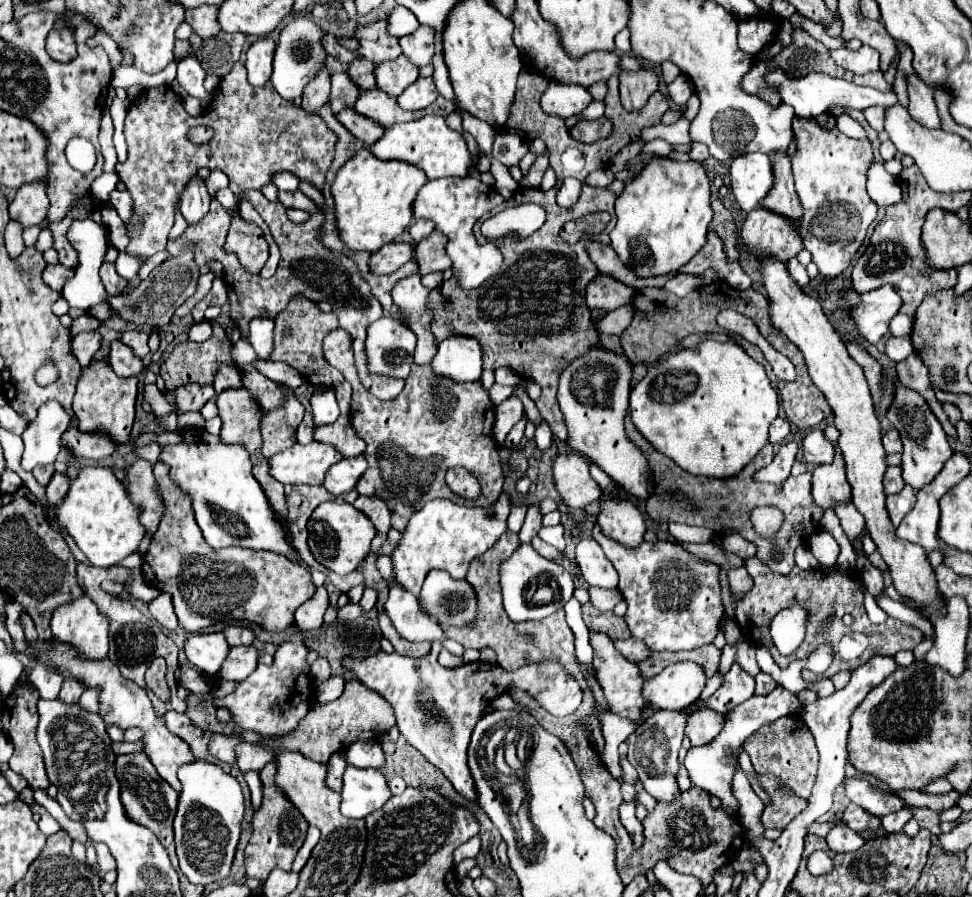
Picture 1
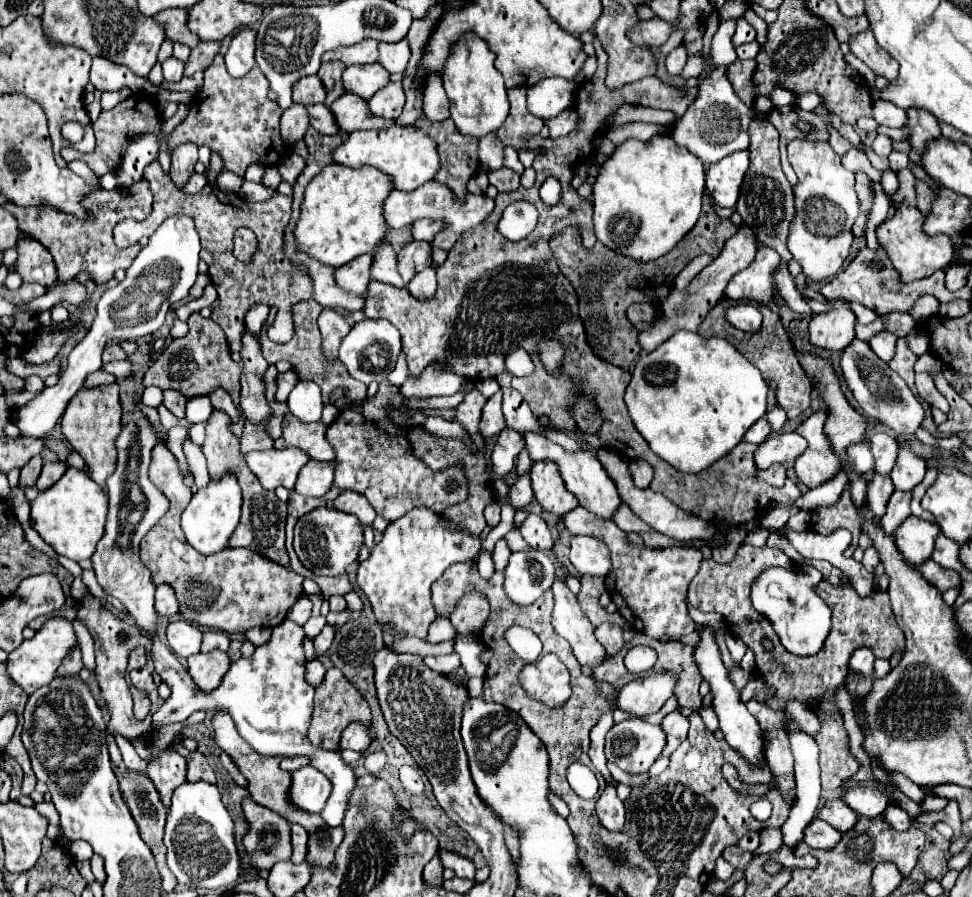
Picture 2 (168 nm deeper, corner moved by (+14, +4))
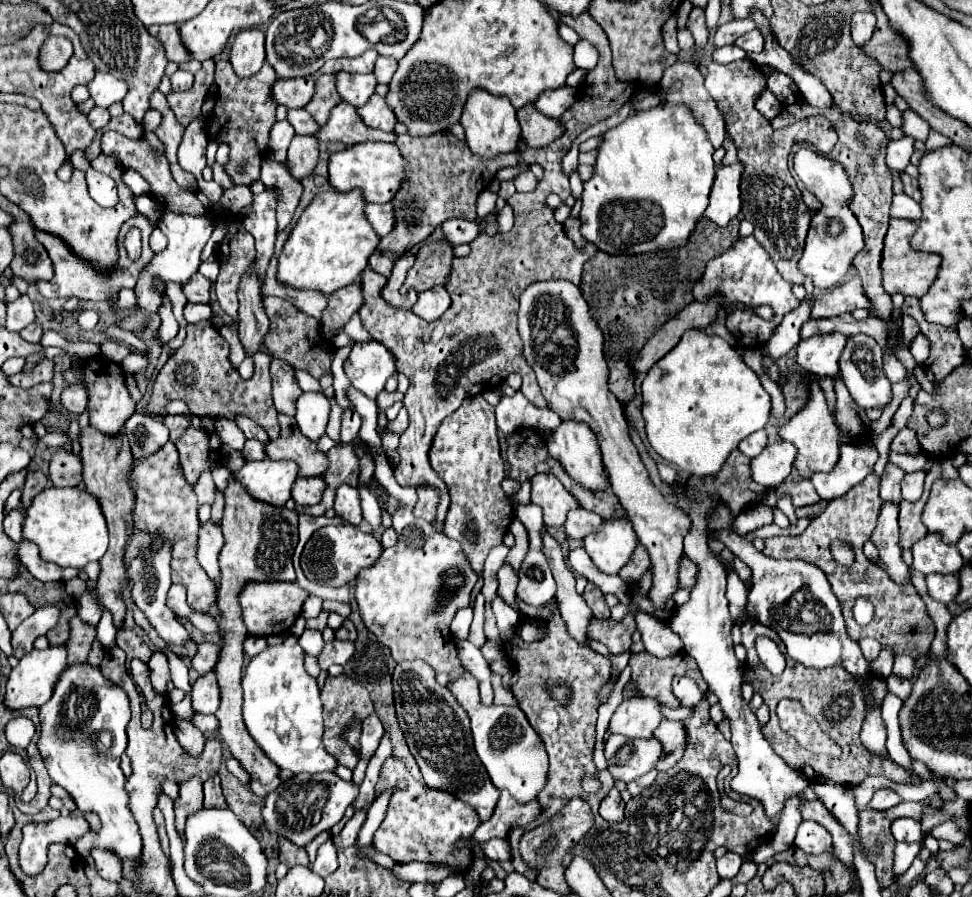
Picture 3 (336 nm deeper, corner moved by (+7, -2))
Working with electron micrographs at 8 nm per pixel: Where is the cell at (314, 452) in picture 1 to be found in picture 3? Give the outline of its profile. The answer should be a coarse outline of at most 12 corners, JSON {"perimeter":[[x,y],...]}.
{"perimeter":[[248,461],[236,471],[248,493],[284,505],[298,477],[294,461]]}

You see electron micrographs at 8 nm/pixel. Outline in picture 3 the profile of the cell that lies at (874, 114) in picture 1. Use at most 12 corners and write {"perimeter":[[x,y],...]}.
{"perimeter":[[914,111],[902,113],[902,133],[926,141],[930,125]]}

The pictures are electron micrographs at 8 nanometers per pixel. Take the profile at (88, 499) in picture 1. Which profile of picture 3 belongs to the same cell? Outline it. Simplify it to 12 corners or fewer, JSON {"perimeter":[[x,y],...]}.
{"perimeter":[[48,487],[22,537],[42,559],[82,569],[108,547],[98,499]]}

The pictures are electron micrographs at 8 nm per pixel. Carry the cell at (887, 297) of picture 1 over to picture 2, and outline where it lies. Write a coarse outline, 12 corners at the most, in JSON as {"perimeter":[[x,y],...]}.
{"perimeter":[[806,287],[804,295],[831,303],[833,311],[809,321],[809,343],[843,351],[855,339],[855,315],[847,301],[823,299]]}

